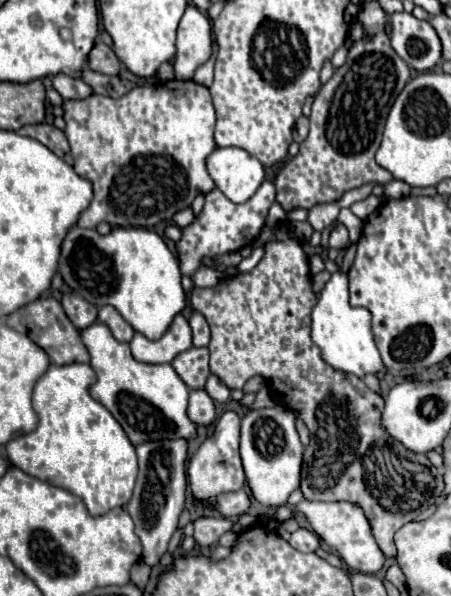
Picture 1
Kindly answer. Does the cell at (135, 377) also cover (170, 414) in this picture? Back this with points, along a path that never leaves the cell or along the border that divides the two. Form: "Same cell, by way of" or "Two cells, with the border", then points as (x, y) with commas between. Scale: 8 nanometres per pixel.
Same cell, by way of (151, 392)

